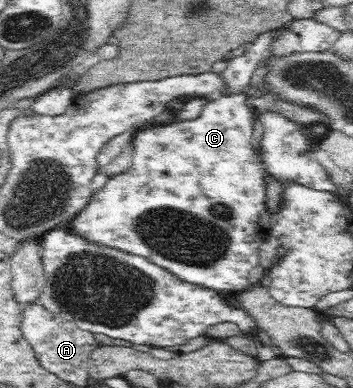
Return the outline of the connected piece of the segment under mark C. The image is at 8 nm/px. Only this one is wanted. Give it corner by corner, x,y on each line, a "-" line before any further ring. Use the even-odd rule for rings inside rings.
243,93
222,96
213,101
206,101
201,108
201,113
198,118
194,120
179,120
166,127
153,127
152,129
145,129
142,132
138,132
138,135
134,136
132,142
133,157
131,158
131,165
120,174
109,177
104,188
93,194
89,200
89,203
79,210
75,215
64,225
59,228
67,230
70,234
75,234
83,240
87,240
90,244
95,246
102,246
104,248
110,248
125,252
132,256
139,256
150,264
159,266
162,270
169,272
172,276
175,276
178,280
186,282
188,284
194,284
195,286
201,286
214,291
228,290
230,292
240,291
248,288
248,286
258,282
263,274
267,272
267,269
262,267
259,263
259,256
256,252
257,246
268,236
268,216
269,212
266,211
264,205
265,189
264,176
272,174
276,180
280,182
286,179
294,179
300,181
305,185
310,185
312,188
326,189
333,192
333,186
331,182
328,182
324,169
311,158
307,157
307,150
310,146
310,140
307,140
306,135
302,133
301,127
294,123
290,123
290,120
284,119
282,116
266,115
263,117
265,123
264,136
260,142
260,146
255,149
252,146
252,133
254,132
254,118
253,115
245,105
246,95
-
254,152
258,152
262,158
258,158
260,164
268,166
264,170
258,168
256,164
256,158
254,158

